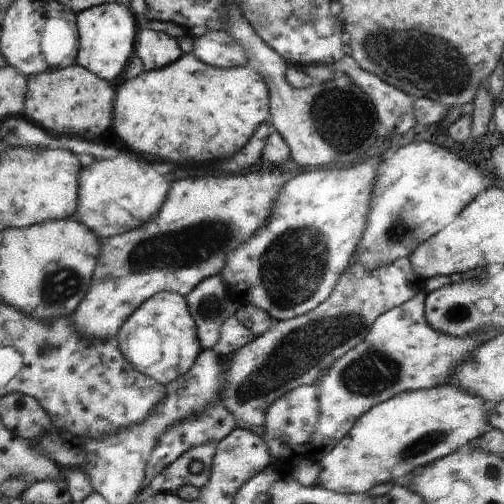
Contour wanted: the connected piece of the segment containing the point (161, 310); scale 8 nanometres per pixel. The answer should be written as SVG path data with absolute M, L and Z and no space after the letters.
M162 291L151 296L150 299L139 307L138 311L134 311L134 314L120 327L116 335L120 349L122 349L125 357L126 339L128 336L134 334L138 328L148 328L148 326L152 326L158 332L160 340L162 340L162 344L160 344L162 358L156 360L154 364L150 364L148 368L141 368L140 371L146 376L152 377L156 382L166 385L180 378L180 376L184 376L192 368L192 365L202 350L198 340L198 332L196 332L196 324L194 318L190 316L186 298L178 293Z

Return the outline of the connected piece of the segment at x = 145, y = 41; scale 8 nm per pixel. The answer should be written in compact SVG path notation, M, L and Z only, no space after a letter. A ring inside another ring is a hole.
M141 29L140 42L136 44L136 56L142 60L145 70L164 68L176 62L182 55L176 38L164 32Z

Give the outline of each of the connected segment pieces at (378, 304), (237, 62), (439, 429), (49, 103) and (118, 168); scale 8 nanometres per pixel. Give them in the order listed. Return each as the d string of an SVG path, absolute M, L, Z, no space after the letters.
M409 258L394 260L374 270L368 270L360 262L352 262L324 302L300 316L278 322L236 350L232 362L226 366L226 386L218 396L236 418L237 428L262 437L267 406L296 386L315 385L340 356L366 338L376 318L416 297L425 290L425 283L426 278L416 274Z
M212 30L199 37L192 37L192 54L210 66L232 68L246 66L248 58L242 46L227 31Z
M452 382L426 390L402 392L376 404L356 419L350 432L318 460L320 474L317 484L328 491L346 494L371 492L377 490L378 484L387 488L417 469L452 454L460 446L473 444L475 440L482 438L490 428L488 412L482 410L483 404L484 400L480 396L469 394L463 387L456 387Z
M72 64L28 77L25 118L56 136L96 141L112 122L114 100L116 90L107 80L82 68L80 64Z
M123 150L116 158L100 159L82 168L79 174L79 207L71 220L82 222L103 240L128 232L159 213L172 183L173 180L168 180L168 176L164 178L152 166L152 161L148 164L146 158L136 158Z

